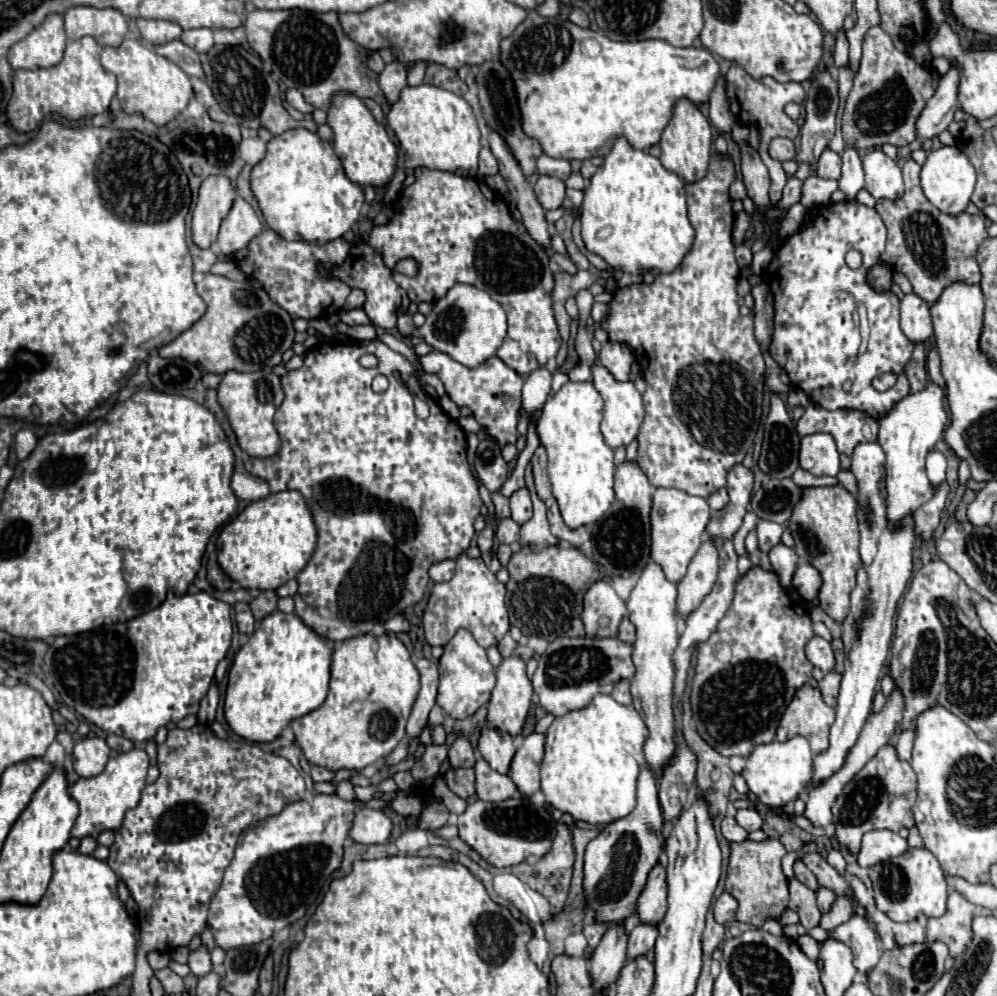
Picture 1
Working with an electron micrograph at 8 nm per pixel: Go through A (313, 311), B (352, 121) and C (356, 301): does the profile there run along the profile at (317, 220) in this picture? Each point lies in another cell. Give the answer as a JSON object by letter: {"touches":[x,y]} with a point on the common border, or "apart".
{"A":{"touches":[301,238]},"B":{"touches":[343,167]},"C":"apart"}

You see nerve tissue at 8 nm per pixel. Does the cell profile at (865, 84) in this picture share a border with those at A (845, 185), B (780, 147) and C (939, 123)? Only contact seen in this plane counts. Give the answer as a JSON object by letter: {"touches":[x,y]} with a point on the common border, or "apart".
{"A":{"touches":[853,148]},"B":"apart","C":{"touches":[923,108]}}

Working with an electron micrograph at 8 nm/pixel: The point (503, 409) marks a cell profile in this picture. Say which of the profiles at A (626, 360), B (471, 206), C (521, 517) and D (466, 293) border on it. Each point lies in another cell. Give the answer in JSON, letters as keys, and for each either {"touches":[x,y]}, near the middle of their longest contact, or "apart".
{"A":"apart","B":{"touches":[509,366]},"C":"apart","D":{"touches":[460,362]}}

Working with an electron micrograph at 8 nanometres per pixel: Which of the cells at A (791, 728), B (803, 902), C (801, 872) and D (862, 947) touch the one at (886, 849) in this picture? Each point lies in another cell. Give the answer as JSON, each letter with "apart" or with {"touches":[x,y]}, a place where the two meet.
{"A":"apart","B":"apart","C":"apart","D":"apart"}

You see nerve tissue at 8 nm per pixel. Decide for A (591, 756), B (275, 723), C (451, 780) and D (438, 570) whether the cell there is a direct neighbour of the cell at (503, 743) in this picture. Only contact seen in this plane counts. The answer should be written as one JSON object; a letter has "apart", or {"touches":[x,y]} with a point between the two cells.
{"A":"apart","B":"apart","C":"apart","D":"apart"}

